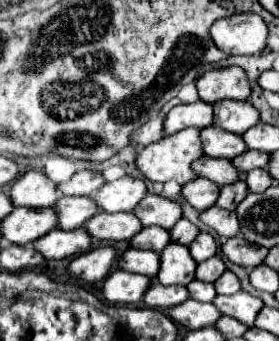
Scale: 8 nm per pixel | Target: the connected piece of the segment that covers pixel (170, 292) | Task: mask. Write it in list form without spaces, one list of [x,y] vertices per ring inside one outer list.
[[[155,280],[147,288],[147,294],[143,296],[143,302],[149,308],[165,310],[165,308],[171,308],[171,306],[177,306],[177,304],[185,302],[187,298],[189,298],[189,294],[187,294],[185,286],[163,286]]]

